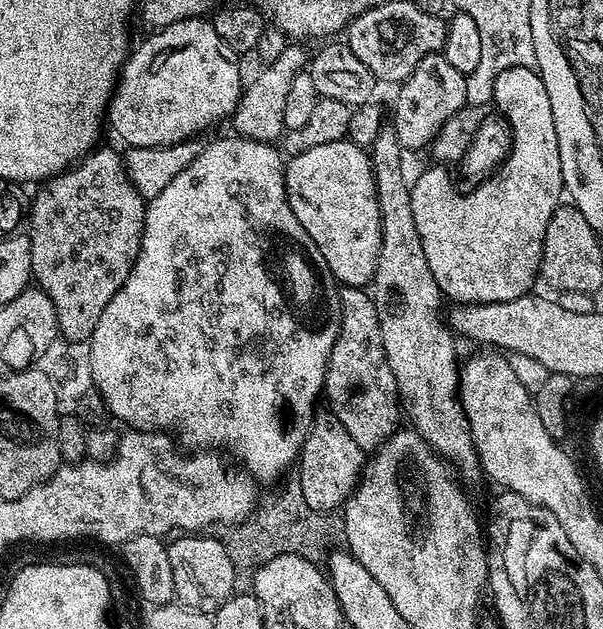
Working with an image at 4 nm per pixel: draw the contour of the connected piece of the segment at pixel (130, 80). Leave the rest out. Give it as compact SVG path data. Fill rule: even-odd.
M194 17L193 19L185 19L173 23L164 29L156 29L143 42L136 44L130 50L127 61L123 64L123 71L119 79L115 92L111 95L111 103L109 106L109 129L112 129L121 140L124 146L136 149L137 147L157 147L158 145L179 145L182 141L190 141L198 138L202 129L207 129L210 125L215 125L218 121L223 121L232 116L239 102L240 95L243 94L245 88L245 77L239 74L240 58L229 47L229 43L225 43L225 39L221 39L221 35L217 35L217 31L211 26L210 20Z

